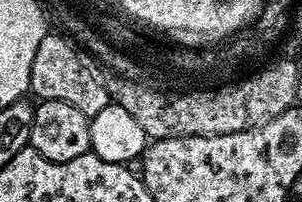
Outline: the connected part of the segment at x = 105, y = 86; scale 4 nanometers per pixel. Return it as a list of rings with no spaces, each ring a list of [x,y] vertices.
[[[48,32],[41,44],[37,44],[33,68],[29,72],[30,93],[36,94],[39,100],[65,100],[65,104],[73,104],[73,108],[79,109],[89,120],[101,112],[101,108],[112,105],[108,75],[96,58],[76,45],[70,37],[59,34]]]

